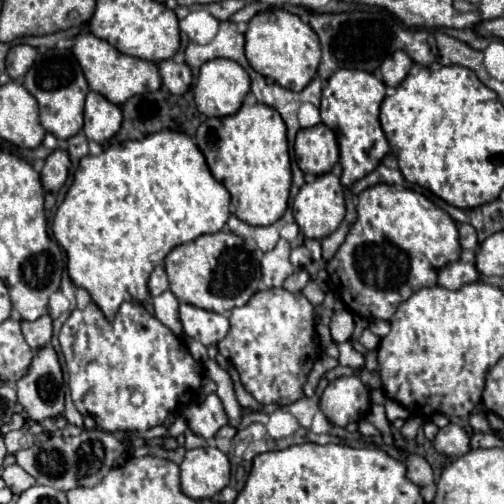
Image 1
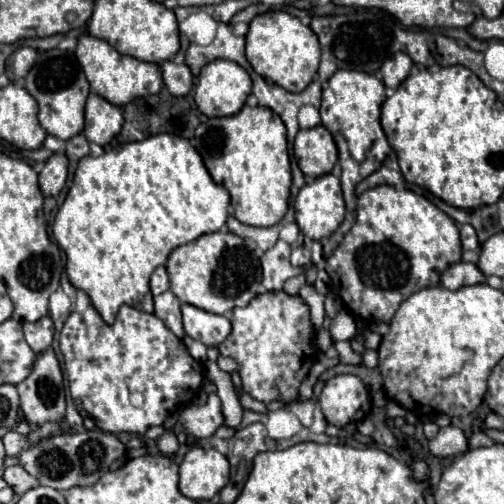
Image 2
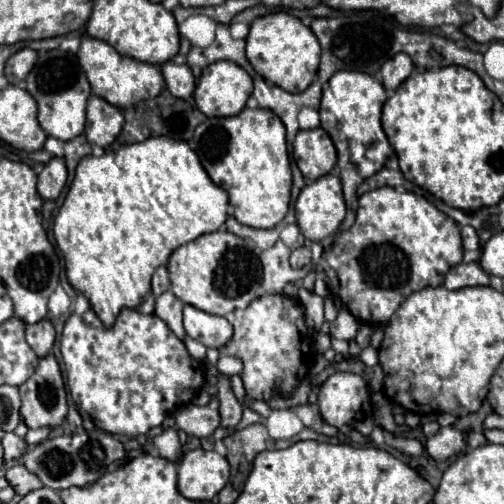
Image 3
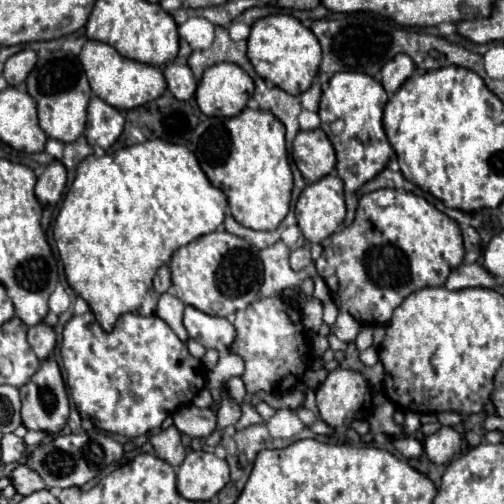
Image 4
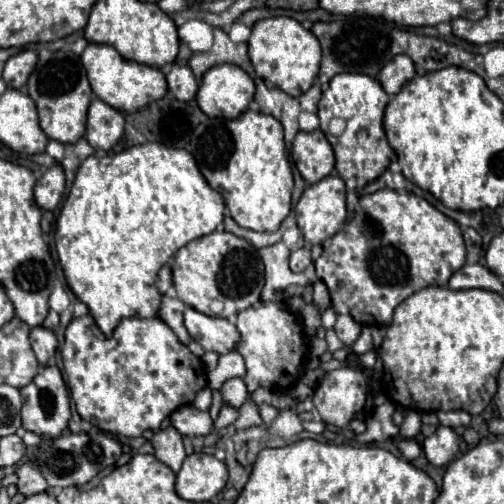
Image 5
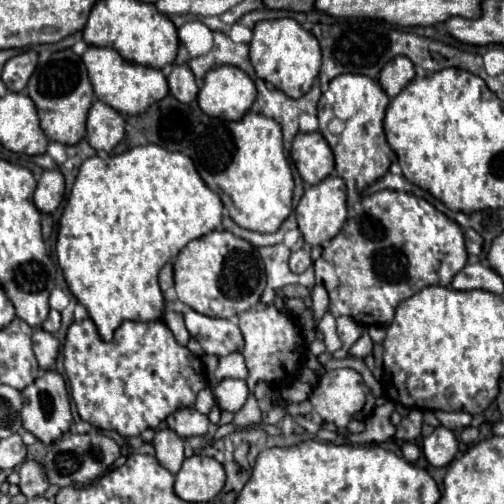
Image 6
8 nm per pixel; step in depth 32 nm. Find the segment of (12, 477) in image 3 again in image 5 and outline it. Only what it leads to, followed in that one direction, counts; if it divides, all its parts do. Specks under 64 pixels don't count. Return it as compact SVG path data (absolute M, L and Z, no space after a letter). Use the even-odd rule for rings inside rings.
M24 462L16 470L18 474L18 492L24 496L34 496L36 492L46 492L48 484L44 476L40 476L40 470L32 462Z

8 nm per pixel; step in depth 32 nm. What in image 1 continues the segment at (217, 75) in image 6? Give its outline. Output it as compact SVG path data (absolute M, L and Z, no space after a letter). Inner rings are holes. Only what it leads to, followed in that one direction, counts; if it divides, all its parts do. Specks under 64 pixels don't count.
M210 60L200 68L194 102L206 116L236 114L250 92L248 72L234 60Z

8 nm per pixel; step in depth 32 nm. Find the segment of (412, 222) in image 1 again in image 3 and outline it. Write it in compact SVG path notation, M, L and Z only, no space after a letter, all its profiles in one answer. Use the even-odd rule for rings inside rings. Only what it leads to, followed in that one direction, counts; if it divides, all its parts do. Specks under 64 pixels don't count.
M390 186L376 188L362 194L352 228L334 234L332 244L324 250L319 266L330 278L330 290L340 300L342 308L352 312L356 320L366 324L388 324L396 308L412 294L426 286L442 286L446 272L462 262L462 238L460 226L442 214L424 196L418 198L412 192L398 192Z

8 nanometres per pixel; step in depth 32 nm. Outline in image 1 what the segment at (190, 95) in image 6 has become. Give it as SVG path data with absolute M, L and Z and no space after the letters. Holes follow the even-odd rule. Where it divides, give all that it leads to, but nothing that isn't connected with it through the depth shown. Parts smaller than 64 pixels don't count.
M164 60L158 64L160 68L160 76L164 86L172 92L172 94L184 94L190 84L192 84L192 72L186 64L176 64L174 60Z

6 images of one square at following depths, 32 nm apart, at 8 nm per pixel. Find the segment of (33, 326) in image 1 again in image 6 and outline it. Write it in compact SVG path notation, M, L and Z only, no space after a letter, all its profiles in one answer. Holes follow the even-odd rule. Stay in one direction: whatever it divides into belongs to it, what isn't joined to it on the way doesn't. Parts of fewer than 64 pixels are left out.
M36 328L32 334L32 342L34 342L34 354L36 354L40 368L42 370L54 370L58 348L60 348L54 334L44 332L42 328Z

